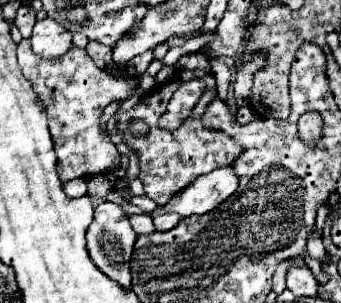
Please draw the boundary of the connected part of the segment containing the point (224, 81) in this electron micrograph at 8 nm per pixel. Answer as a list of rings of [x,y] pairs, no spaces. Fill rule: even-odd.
[[[212,60],[212,74],[216,78],[217,91],[221,100],[229,107],[227,104],[227,93],[228,86],[230,84],[230,70],[224,62],[220,60]]]

